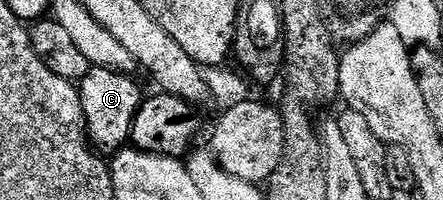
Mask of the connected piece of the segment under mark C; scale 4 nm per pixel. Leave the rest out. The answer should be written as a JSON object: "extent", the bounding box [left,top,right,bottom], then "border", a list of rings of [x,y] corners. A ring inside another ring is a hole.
{"extent":[78,66,142,152],"border":[[[94,66],[78,83],[82,112],[84,113],[84,129],[88,132],[88,140],[97,151],[115,152],[125,145],[132,136],[132,121],[142,101],[140,86],[135,77],[119,74],[117,70]]]}

